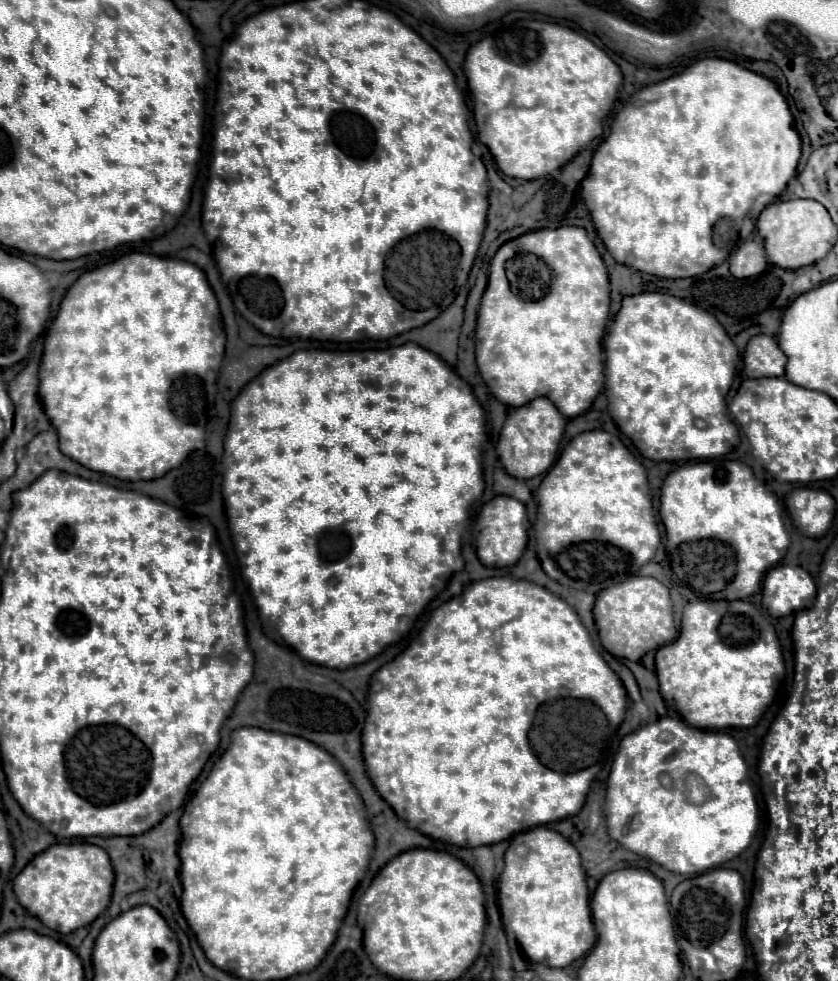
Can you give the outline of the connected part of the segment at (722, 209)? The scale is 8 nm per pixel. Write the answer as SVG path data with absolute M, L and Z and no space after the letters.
M720 58L698 60L696 64L692 64L668 80L644 86L630 98L630 102L616 116L612 126L614 128L610 136L594 152L592 174L588 172L588 176L585 176L581 182L582 202L594 220L598 236L602 238L602 242L606 244L608 252L616 262L620 264L626 262L626 266L634 270L654 274L660 278L690 278L690 276L704 274L710 268L722 264L730 256L730 252L752 234L760 212L782 194L790 178L796 174L796 166L800 160L800 136L792 126L792 114L788 110L784 96L778 92L776 84L756 72L750 72L730 60L720 60Z

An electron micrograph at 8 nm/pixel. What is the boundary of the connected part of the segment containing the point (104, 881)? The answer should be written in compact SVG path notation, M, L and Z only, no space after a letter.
M54 844L42 854L34 856L28 862L28 866L14 878L14 894L18 896L20 904L42 924L60 934L70 934L76 928L92 924L108 908L112 884L114 884L114 870L108 854L102 848L92 844Z

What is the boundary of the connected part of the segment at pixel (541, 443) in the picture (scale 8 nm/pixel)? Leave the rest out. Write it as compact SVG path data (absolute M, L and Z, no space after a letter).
M536 398L520 408L512 408L504 422L504 428L500 432L500 440L496 446L496 452L500 456L504 470L510 476L520 480L528 480L538 474L544 474L558 456L564 424L566 424L566 418L558 412L558 408L548 398Z

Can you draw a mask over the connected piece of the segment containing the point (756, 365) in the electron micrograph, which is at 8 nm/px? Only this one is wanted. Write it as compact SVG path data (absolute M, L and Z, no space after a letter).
M766 334L752 336L744 352L744 374L748 378L774 378L784 376L786 356L776 340Z

